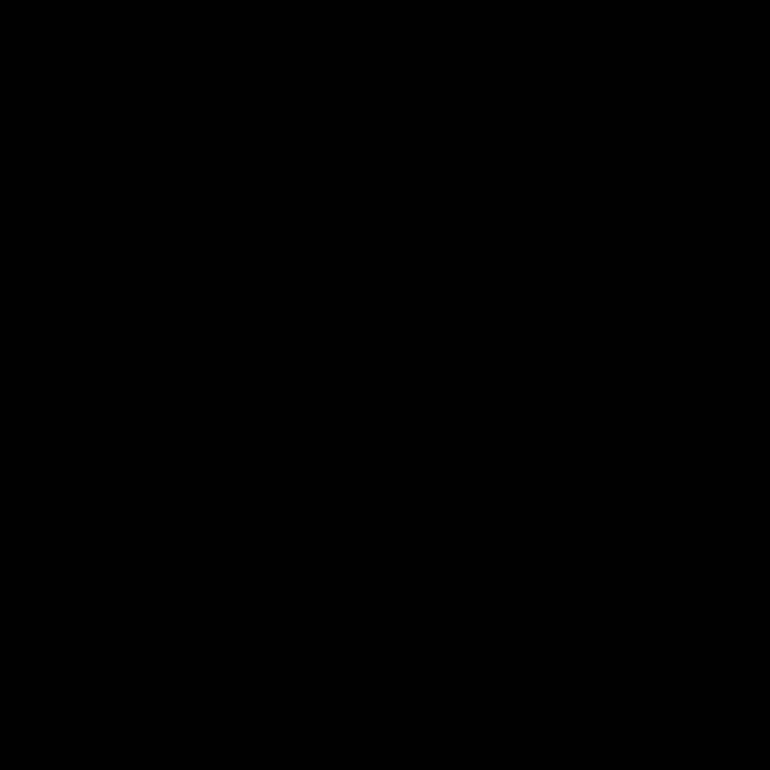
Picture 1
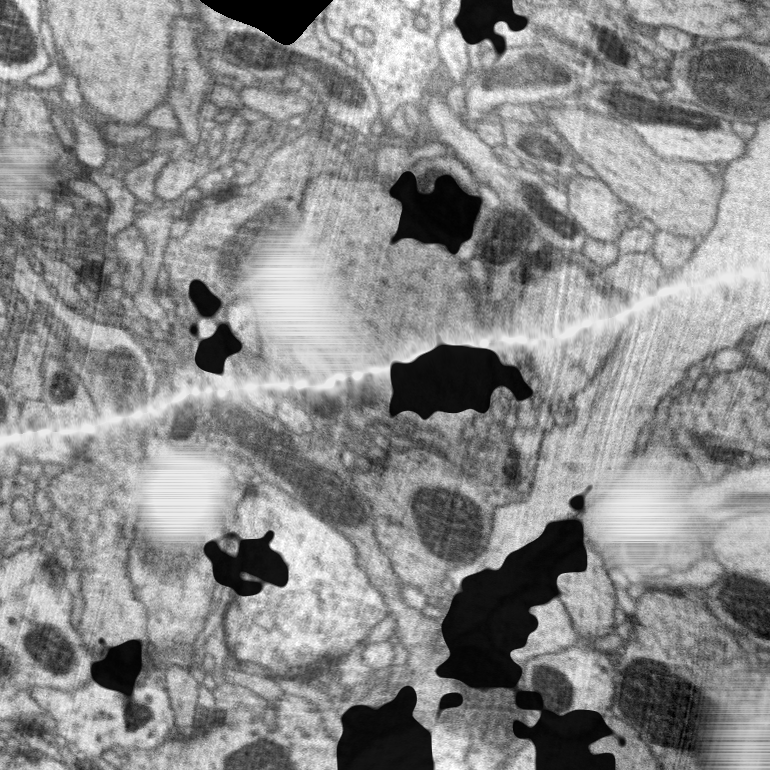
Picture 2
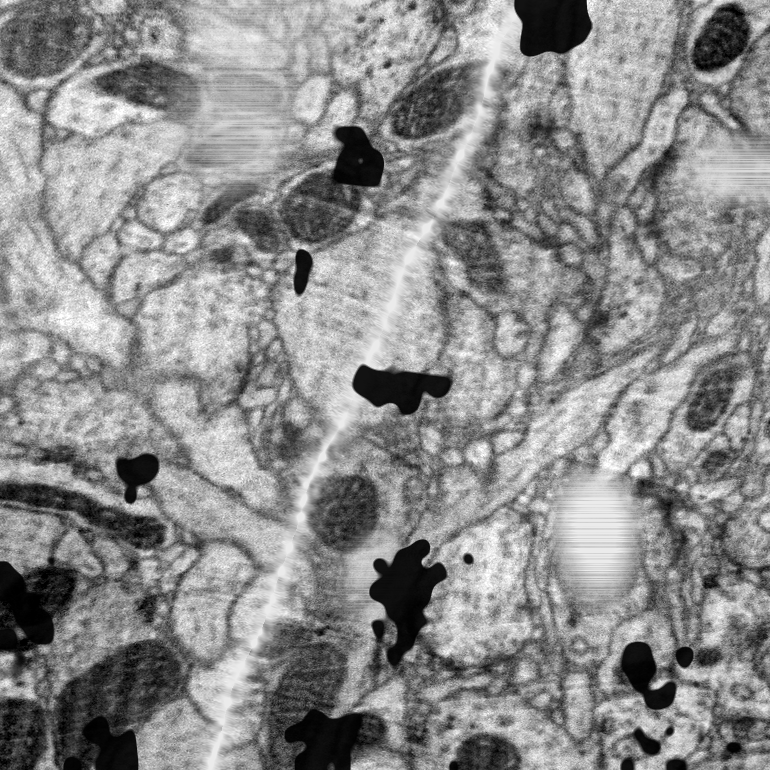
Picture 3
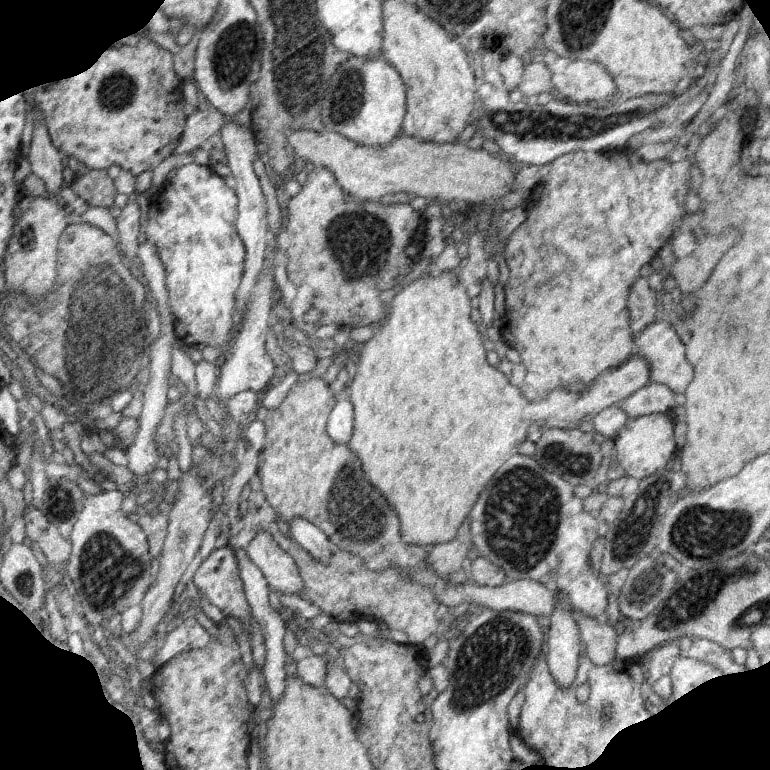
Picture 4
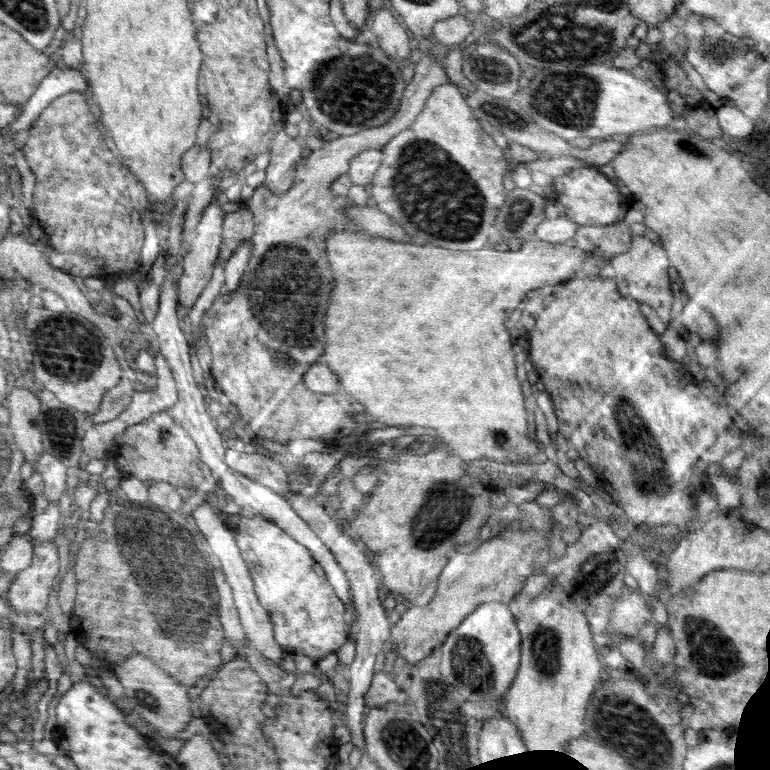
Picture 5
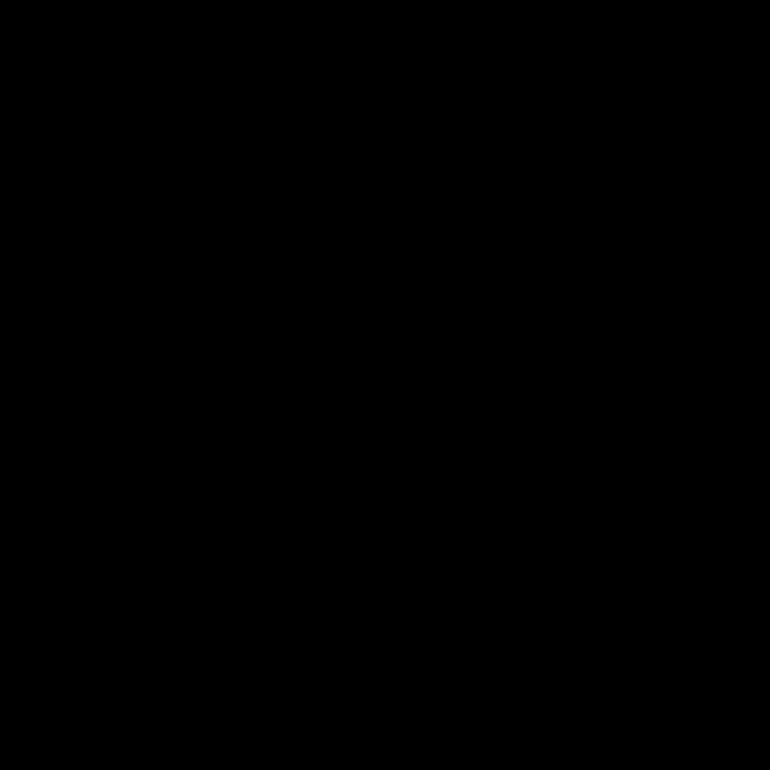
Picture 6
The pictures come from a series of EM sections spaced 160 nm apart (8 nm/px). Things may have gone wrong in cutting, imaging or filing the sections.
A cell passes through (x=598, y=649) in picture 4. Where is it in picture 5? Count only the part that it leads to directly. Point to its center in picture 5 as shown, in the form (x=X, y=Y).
(x=257, y=340)

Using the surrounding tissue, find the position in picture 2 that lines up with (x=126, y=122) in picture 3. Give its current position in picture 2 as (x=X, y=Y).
(x=645, y=142)

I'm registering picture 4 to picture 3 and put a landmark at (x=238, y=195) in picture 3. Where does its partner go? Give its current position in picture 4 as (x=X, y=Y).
(x=599, y=478)

